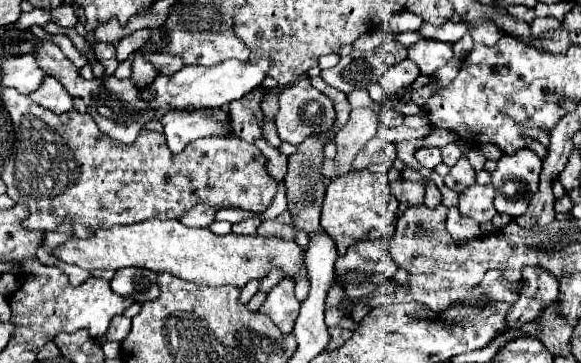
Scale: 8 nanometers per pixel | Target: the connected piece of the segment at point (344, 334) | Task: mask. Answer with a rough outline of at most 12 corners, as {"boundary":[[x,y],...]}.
{"boundary":[[332,327],[328,347],[342,347],[353,334],[350,329]]}

